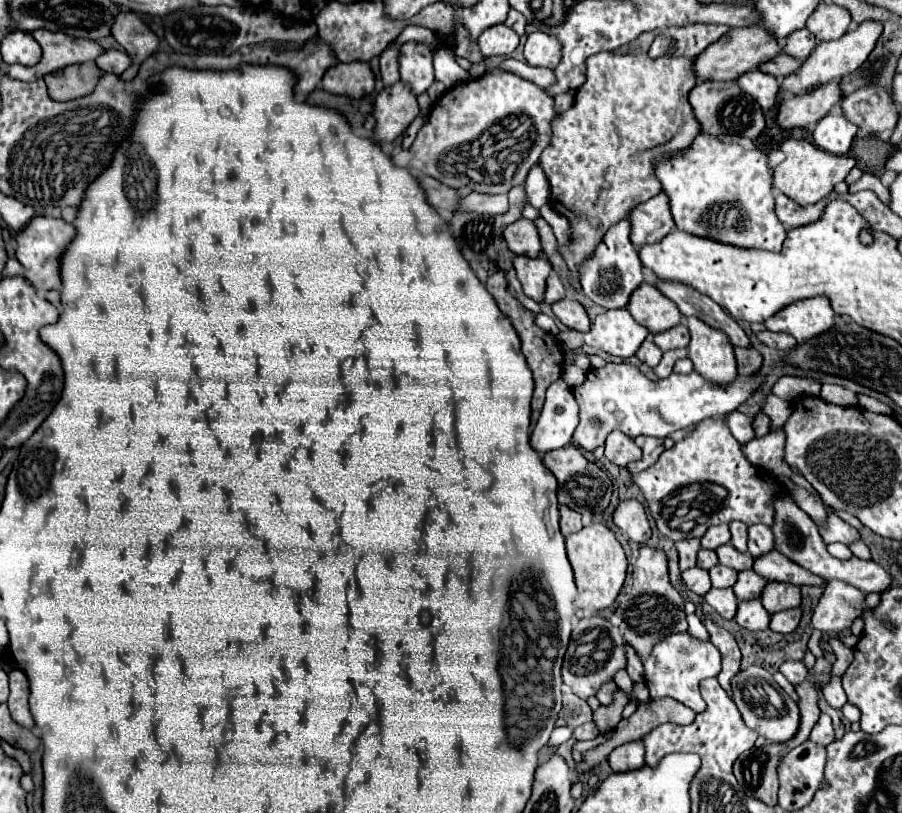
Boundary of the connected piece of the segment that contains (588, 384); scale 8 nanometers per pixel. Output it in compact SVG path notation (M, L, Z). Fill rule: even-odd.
M606 364L604 368L590 370L584 384L574 388L574 398L580 406L580 424L572 440L578 448L590 452L602 446L612 430L620 430L630 438L666 438L676 430L696 426L704 418L726 416L738 410L738 406L744 404L762 384L762 372L756 372L746 380L736 378L734 384L710 384L694 370L690 374L672 374L670 378L652 382L632 364ZM594 418L600 422L598 426L592 422Z

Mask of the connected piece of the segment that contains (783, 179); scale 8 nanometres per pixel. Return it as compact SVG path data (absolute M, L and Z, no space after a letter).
M788 138L780 146L780 150L786 154L786 158L774 170L774 188L784 192L788 198L792 198L800 206L808 206L808 204L814 204L814 202L826 198L832 192L832 188L838 182L842 182L848 176L848 172L856 166L856 160L852 156L828 154L828 152L816 148L814 144L810 144L808 140Z

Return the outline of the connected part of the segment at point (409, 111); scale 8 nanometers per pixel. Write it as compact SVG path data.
M392 84L390 88L384 88L374 102L374 118L376 118L376 134L374 138L382 142L392 142L396 136L400 136L408 124L418 116L420 108L414 98L414 92L410 92L408 84Z

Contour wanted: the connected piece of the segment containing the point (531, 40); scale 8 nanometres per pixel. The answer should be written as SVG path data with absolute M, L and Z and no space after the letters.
M534 32L528 36L524 46L524 58L530 66L542 66L542 68L556 68L558 60L562 58L562 48L558 44L558 38L546 34L546 32Z

